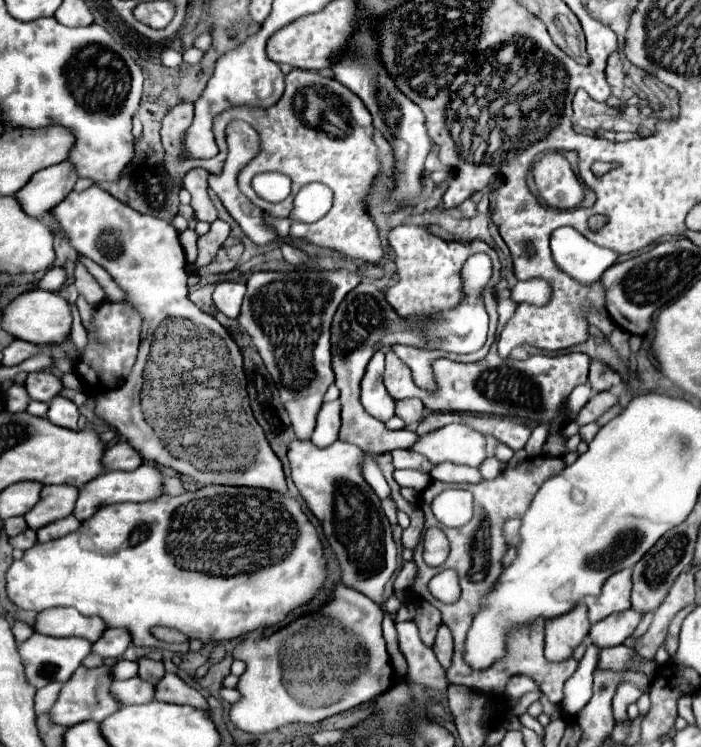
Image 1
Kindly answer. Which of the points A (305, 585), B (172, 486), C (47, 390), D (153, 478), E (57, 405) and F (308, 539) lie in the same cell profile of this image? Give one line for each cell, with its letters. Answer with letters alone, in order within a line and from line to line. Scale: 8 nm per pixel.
A F
B
C
D
E

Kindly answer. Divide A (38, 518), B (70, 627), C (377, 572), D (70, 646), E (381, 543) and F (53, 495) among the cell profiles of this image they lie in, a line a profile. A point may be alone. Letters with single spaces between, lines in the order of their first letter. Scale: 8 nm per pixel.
A F
B
C E
D

